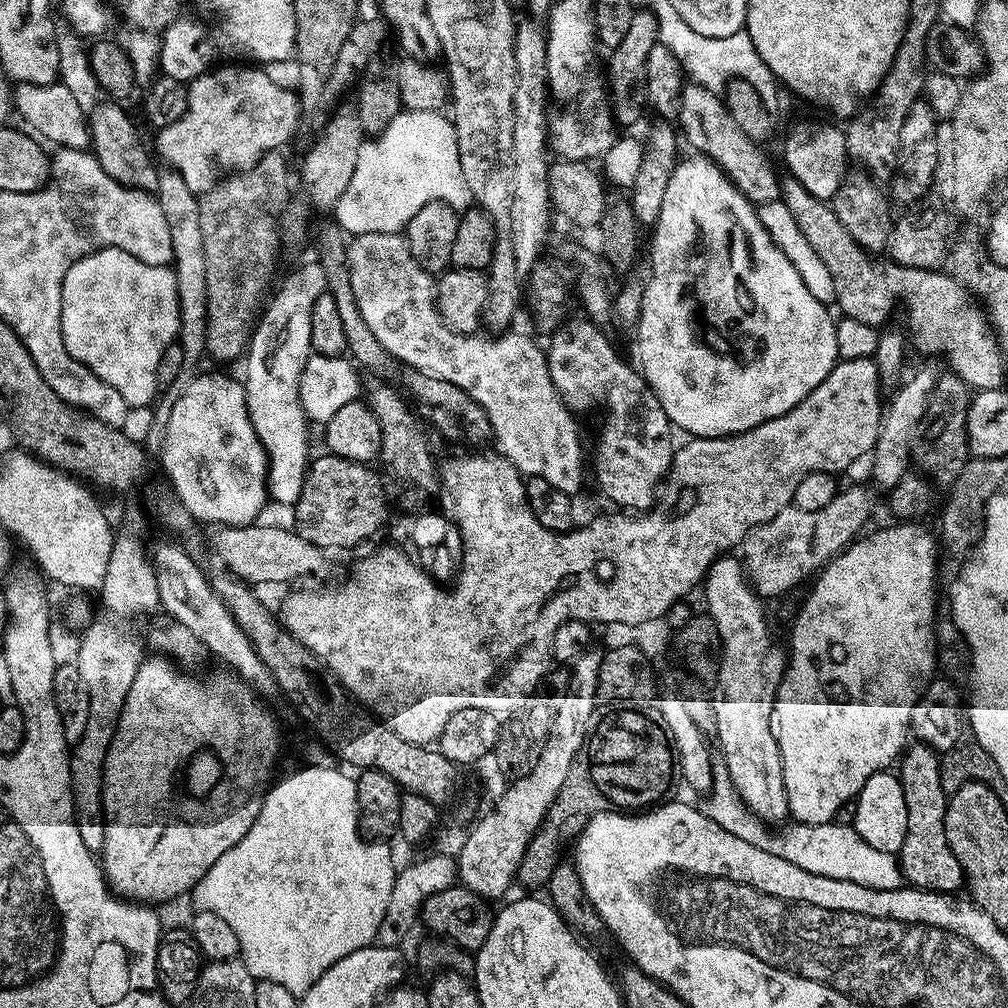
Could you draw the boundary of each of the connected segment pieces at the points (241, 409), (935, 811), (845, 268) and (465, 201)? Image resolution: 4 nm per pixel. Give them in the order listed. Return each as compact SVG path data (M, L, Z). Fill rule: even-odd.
M208 372L205 376L196 376L180 392L180 397L172 400L172 409L168 415L168 421L164 424L164 442L158 449L160 460L164 463L164 472L168 475L168 480L172 483L171 491L176 499L186 506L186 510L191 514L193 521L200 522L205 520L208 524L215 526L239 526L242 524L251 524L257 519L256 516L264 508L264 500L269 499L268 494L268 455L254 430L254 426L248 417L248 407L246 406L246 396L244 394L243 383L232 376L223 376L220 372Z
M912 742L905 747L898 761L898 775L902 794L906 798L906 838L898 853L900 875L913 888L922 888L925 892L942 892L956 894L965 887L964 871L954 858L954 850L950 850L950 842L946 842L946 826L944 815L948 809L946 780L940 776L940 759L935 748L928 744Z
M785 179L782 184L782 199L790 214L794 214L794 222L798 222L798 230L806 234L806 242L814 246L814 254L822 258L822 266L830 270L830 278L834 280L834 294L836 295L835 307L841 308L843 315L850 319L857 319L873 326L880 326L885 323L884 319L892 312L892 303L901 300L904 303L904 312L908 315L908 328L912 331L910 344L920 352L928 356L936 356L944 352L948 359L947 367L958 378L967 382L969 388L985 392L991 388L1004 388L1004 364L1006 357L1002 354L999 344L996 342L991 324L985 309L981 307L975 296L967 292L956 277L944 270L929 270L926 268L903 268L901 264L893 264L891 259L873 259L865 248L851 237L842 222L838 220L831 203L827 200L814 198L814 194L807 192L797 180Z
M409 108L401 110L394 122L390 122L390 126L386 126L386 130L379 136L365 139L358 150L358 166L354 166L354 178L350 178L346 194L342 194L342 198L336 203L334 220L345 233L352 236L375 232L403 233L410 218L414 218L414 214L418 214L418 210L422 210L422 206L426 206L426 202L431 200L445 200L457 210L463 210L473 203L466 174L462 174L456 125L443 111L427 112Z

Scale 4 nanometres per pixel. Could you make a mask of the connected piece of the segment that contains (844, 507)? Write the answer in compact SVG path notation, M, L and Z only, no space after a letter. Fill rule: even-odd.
M861 486L836 493L830 506L822 506L822 510L811 512L795 506L784 508L777 516L770 518L770 522L751 528L740 541L738 552L742 557L744 575L755 588L757 596L780 596L798 587L808 575L811 577L832 557L843 552L869 527L867 524L871 516L872 496Z

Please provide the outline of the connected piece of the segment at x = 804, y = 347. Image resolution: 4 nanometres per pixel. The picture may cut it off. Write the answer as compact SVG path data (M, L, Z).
M692 154L689 160L681 159L667 183L666 194L662 199L661 213L658 214L652 234L652 258L649 285L642 298L640 320L634 329L636 336L636 356L640 359L638 371L652 388L662 410L666 410L669 420L692 438L709 436L736 436L750 430L770 418L786 414L798 402L802 402L815 388L832 373L841 359L838 340L835 338L837 321L827 312L825 301L814 298L806 282L794 270L786 254L772 241L770 234L762 226L757 205L748 200L738 189L724 169L701 154Z

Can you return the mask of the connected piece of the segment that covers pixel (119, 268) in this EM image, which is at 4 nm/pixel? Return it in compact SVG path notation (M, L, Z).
M99 248L66 270L60 329L71 356L118 390L129 409L151 405L157 399L156 371L162 350L174 343L180 330L176 273L168 264L147 265L126 250Z

